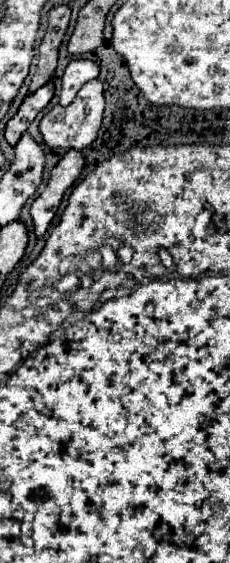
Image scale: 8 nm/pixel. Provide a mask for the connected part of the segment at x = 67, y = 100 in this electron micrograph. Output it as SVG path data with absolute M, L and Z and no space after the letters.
M73 60L69 62L65 74L63 74L63 90L61 90L61 106L69 106L73 102L73 98L77 96L77 92L81 90L83 84L87 84L89 80L95 80L99 76L99 66L91 60Z

